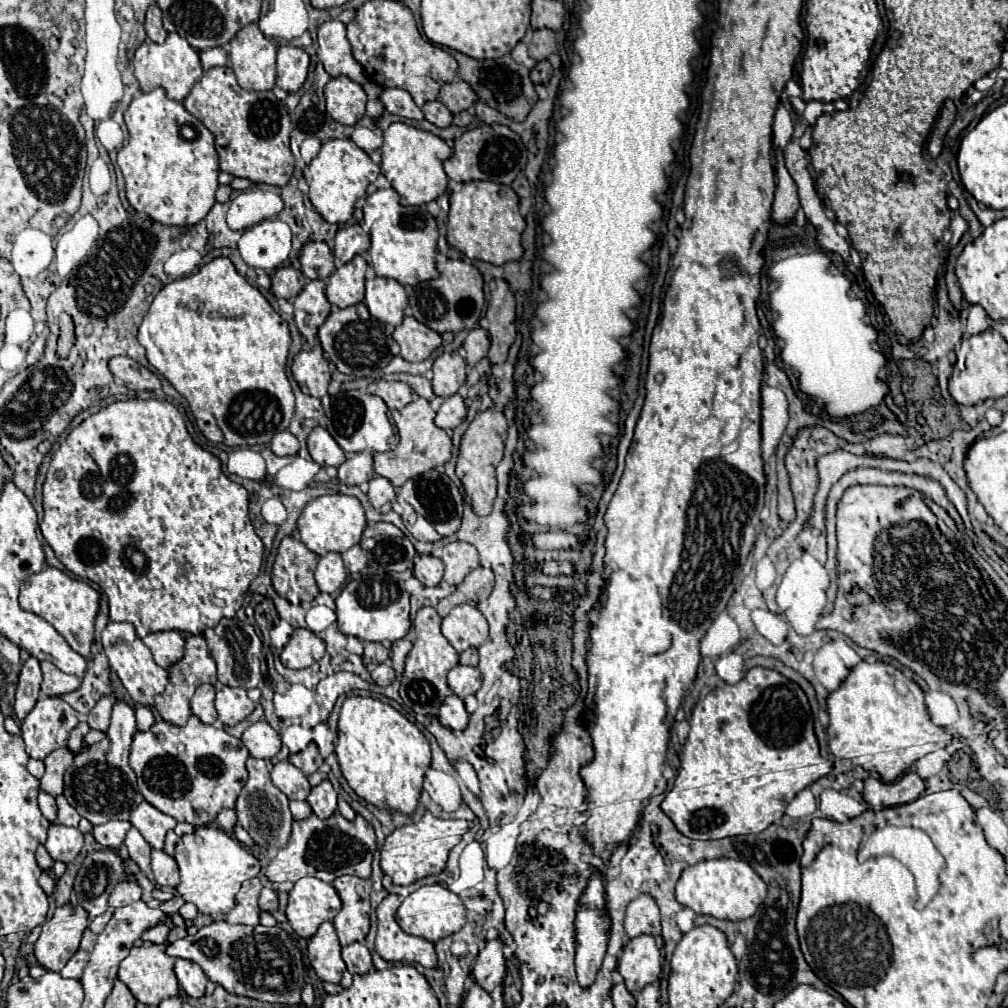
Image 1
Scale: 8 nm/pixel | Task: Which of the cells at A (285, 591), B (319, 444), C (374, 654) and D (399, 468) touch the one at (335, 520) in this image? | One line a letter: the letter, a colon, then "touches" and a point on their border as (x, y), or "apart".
A: touches (309, 549)
B: apart
C: apart
D: apart

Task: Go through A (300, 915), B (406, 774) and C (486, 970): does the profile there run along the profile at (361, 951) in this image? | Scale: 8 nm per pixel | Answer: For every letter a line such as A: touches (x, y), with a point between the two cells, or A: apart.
A: apart
B: apart
C: apart

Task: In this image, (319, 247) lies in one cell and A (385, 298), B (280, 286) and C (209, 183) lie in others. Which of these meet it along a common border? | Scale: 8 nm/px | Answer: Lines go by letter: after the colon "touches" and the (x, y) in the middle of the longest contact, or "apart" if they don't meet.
A: apart
B: touches (302, 272)
C: apart

